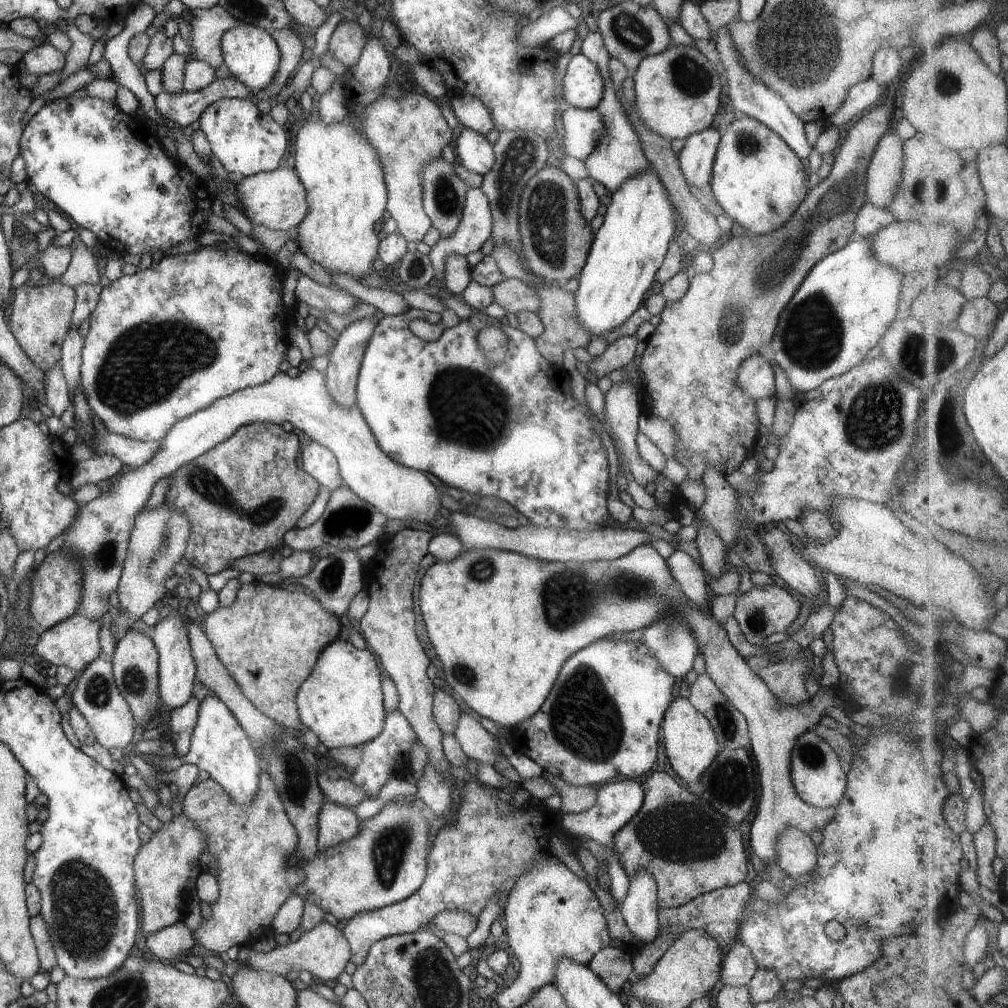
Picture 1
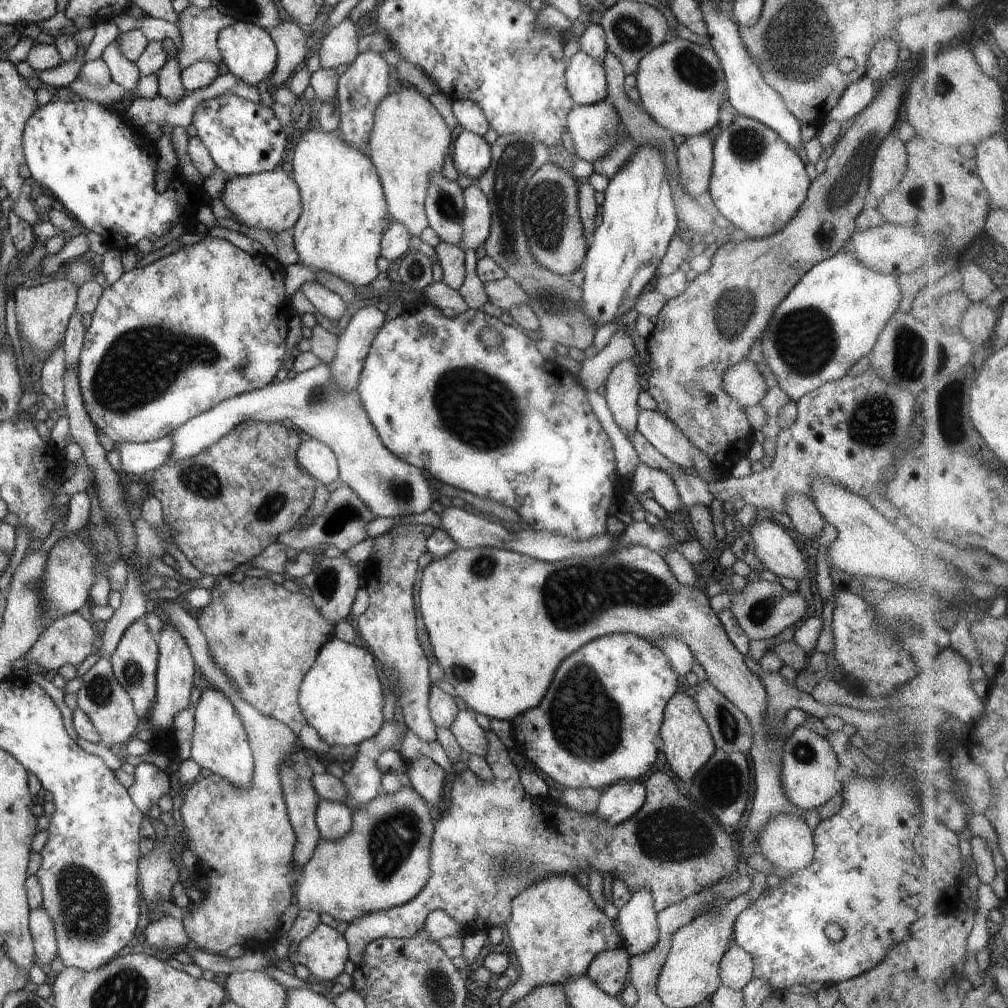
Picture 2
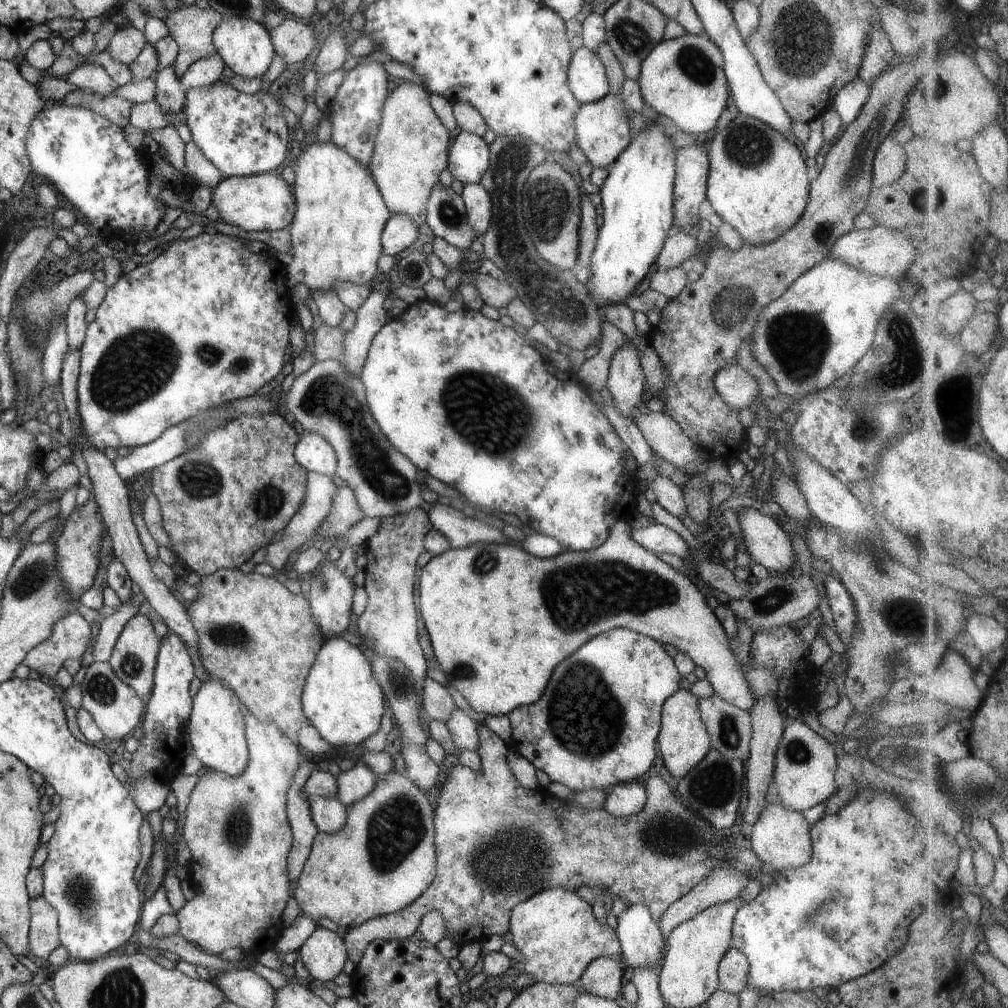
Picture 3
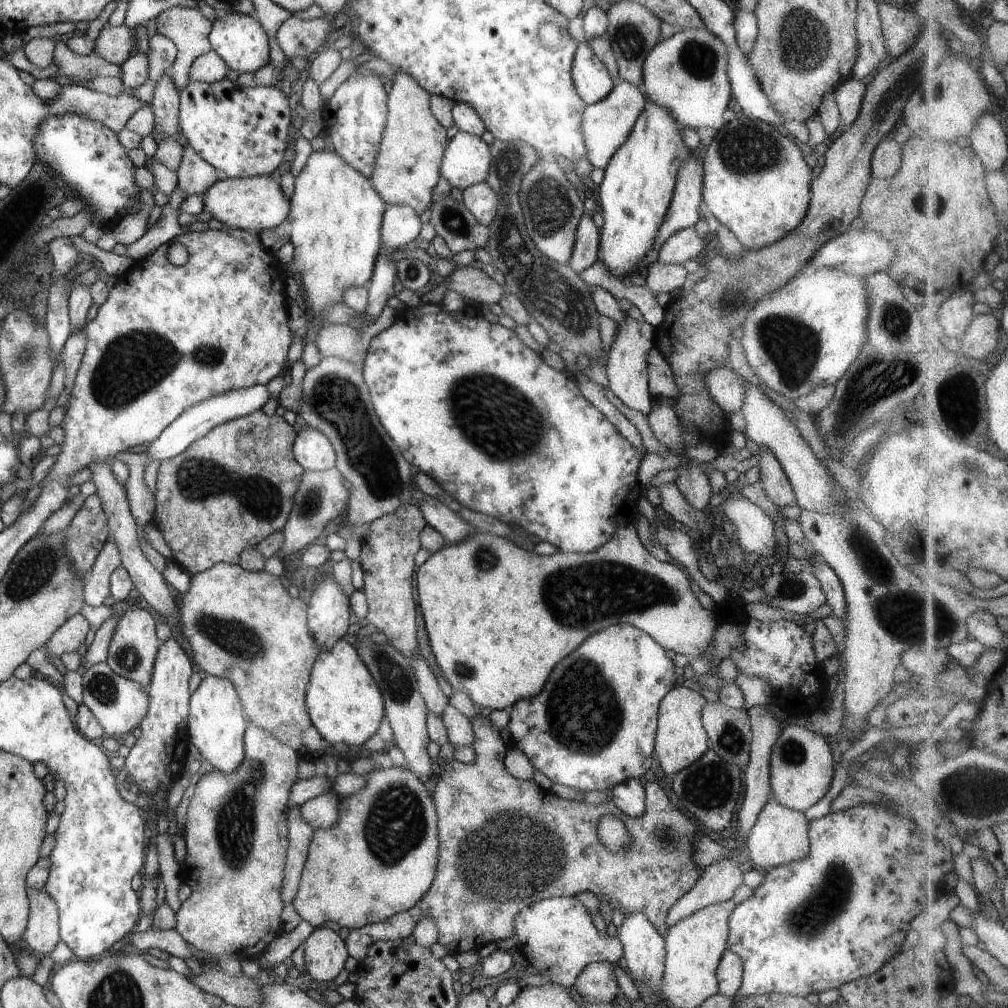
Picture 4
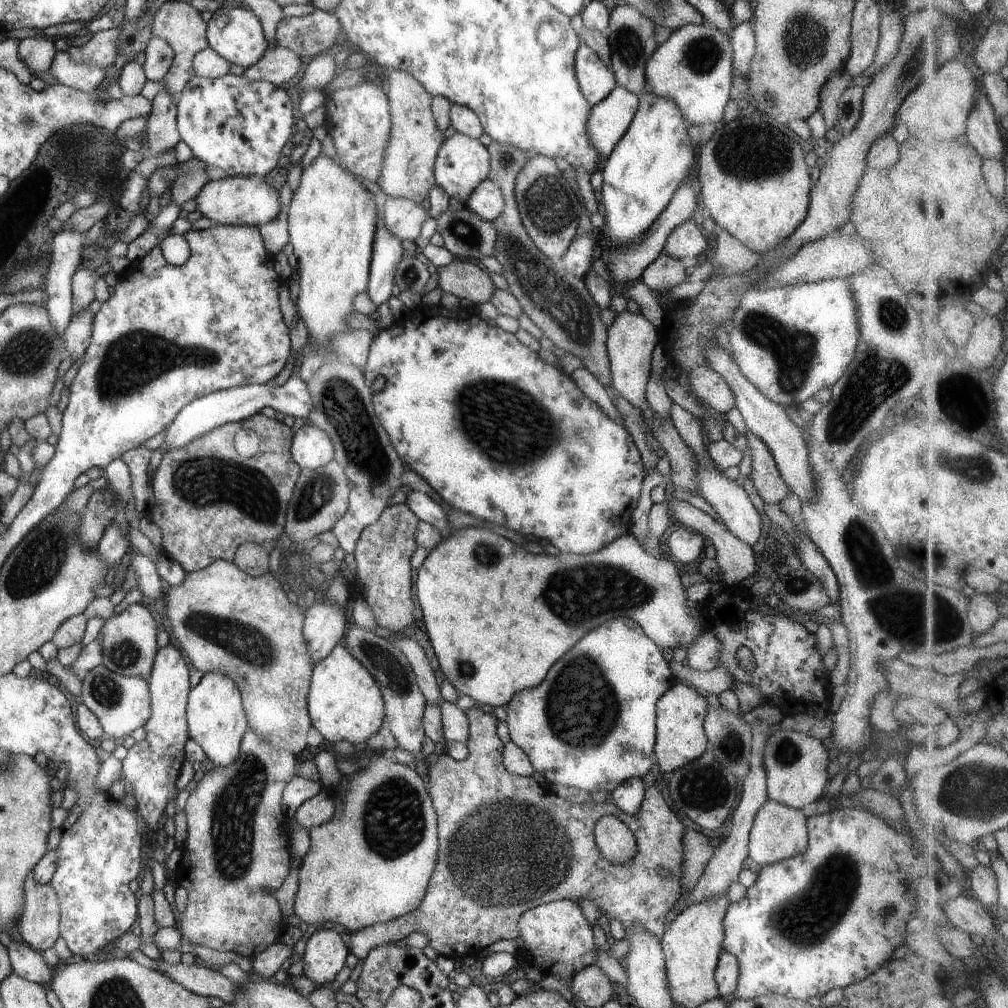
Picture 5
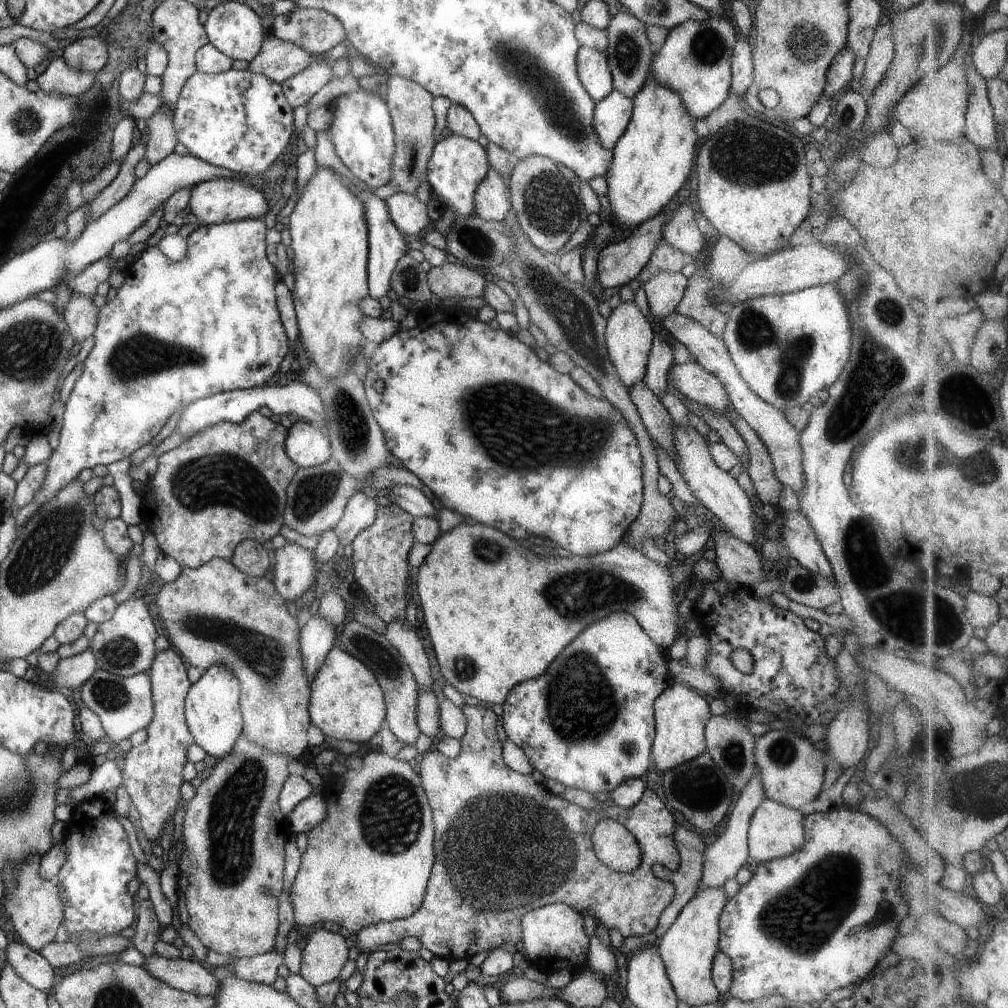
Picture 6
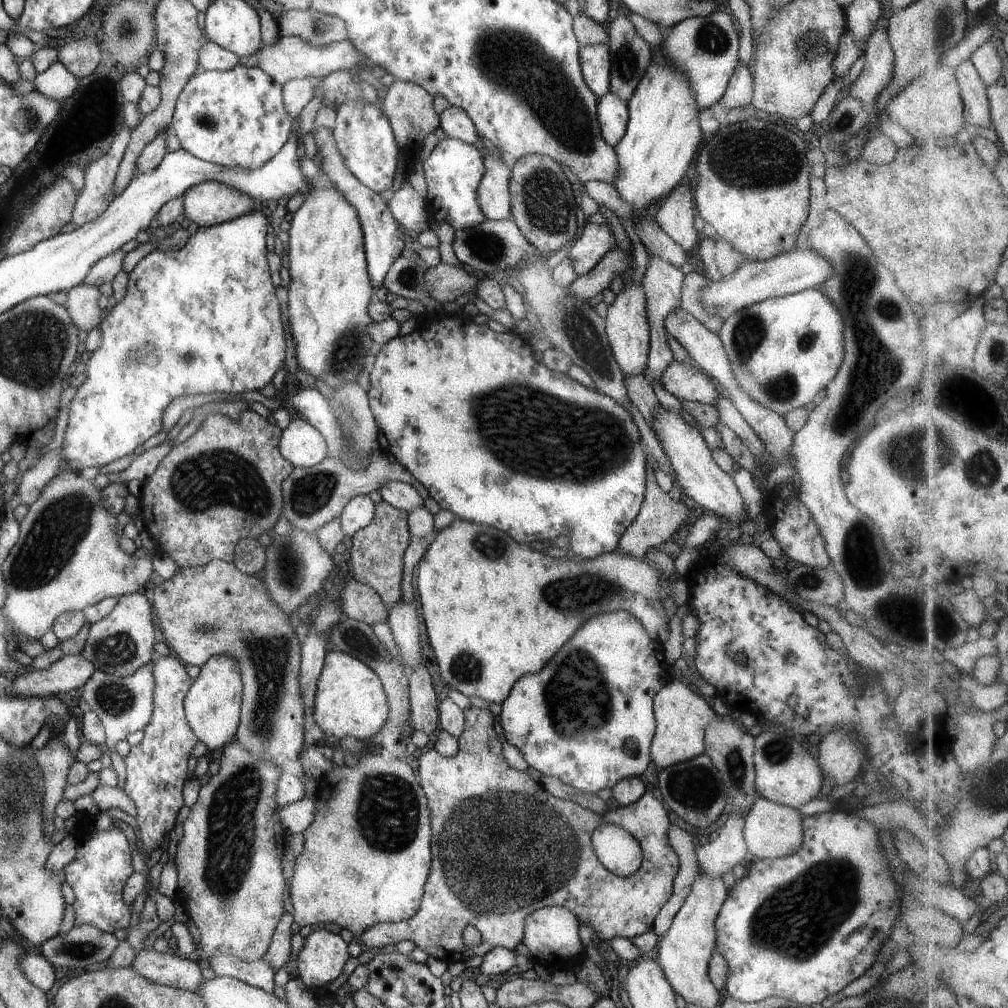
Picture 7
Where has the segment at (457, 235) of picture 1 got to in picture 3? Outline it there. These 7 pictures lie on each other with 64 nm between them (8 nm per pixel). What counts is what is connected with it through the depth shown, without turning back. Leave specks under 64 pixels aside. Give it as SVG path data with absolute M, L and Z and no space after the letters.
M468 183L463 187L461 196L468 226L475 235L483 235L491 219L488 193L478 183Z

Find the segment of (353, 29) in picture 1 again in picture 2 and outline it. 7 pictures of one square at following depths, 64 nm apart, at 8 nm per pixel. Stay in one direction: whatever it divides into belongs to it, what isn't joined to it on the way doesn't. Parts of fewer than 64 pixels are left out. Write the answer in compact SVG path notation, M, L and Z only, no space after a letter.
M343 20L323 38L318 56L320 67L335 69L339 65L350 64L357 57L358 24Z

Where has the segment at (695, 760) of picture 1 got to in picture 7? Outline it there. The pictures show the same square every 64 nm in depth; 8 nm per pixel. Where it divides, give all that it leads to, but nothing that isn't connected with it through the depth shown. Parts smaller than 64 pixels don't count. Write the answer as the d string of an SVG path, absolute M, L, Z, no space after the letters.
M672 679L665 684L665 686L662 686L657 690L657 692L654 694L652 698L652 709L654 712L654 718L655 718L655 730L654 735L651 740L650 744L650 760L652 760L656 766L659 766L660 769L667 768L667 766L671 766L673 764L677 764L679 762L683 762L684 760L695 758L698 754L701 754L704 751L704 732L705 727L707 724L711 724L713 720L715 720L718 716L713 712L713 710L707 705L707 702L701 697L701 695L698 693L698 691L688 682L683 682L681 680L675 680Z

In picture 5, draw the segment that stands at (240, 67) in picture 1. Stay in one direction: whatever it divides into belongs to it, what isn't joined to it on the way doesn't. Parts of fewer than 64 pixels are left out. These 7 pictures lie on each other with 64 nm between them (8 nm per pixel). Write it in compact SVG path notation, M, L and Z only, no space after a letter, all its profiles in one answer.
M219 8L211 14L207 14L205 21L207 23L206 37L208 46L213 48L221 58L225 58L229 64L247 68L253 66L265 52L267 41L265 40L263 29L259 19L249 8Z

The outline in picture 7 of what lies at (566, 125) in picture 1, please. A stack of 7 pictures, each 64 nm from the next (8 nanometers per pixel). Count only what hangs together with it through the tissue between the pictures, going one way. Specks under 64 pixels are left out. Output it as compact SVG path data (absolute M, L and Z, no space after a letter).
M606 92L597 98L597 124L601 138L613 148L625 132L628 119L627 103Z

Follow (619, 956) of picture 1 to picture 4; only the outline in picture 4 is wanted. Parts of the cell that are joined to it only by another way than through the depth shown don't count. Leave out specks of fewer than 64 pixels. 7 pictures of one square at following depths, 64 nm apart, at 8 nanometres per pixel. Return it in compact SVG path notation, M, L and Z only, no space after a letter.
M608 961L591 962L577 976L574 987L583 1000L589 1003L613 1002L619 988L612 964Z

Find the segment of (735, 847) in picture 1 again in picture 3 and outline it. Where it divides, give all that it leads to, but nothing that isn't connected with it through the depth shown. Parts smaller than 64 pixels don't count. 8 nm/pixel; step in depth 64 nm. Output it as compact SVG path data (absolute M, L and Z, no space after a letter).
M478 724L478 736L480 739L480 744L477 750L475 750L480 757L481 770L473 771L468 767L462 765L456 765L452 770L445 771L448 775L445 783L441 787L440 794L437 799L437 807L434 809L434 836L433 836L433 847L434 847L434 876L432 877L431 883L423 893L413 900L410 904L407 904L402 910L388 913L385 915L380 915L377 917L372 917L371 919L365 920L358 926L353 926L347 928L344 937L342 938L345 949L346 956L353 963L359 962L367 944L376 939L382 939L383 941L389 940L403 940L415 937L417 934L416 928L420 924L421 918L430 911L437 910L443 919L445 920L445 925L447 928L446 936L450 940L453 940L461 948L466 942L478 940L483 943L489 935L497 934L500 936L505 936L507 934L510 911L511 908L519 902L530 898L533 894L536 894L542 889L547 889L550 887L559 886L571 891L577 890L581 884L586 884L587 886L597 885L600 888L603 886L609 889L609 892L614 895L622 897L627 905L638 902L645 901L654 922L657 923L661 914L673 903L678 900L682 895L685 895L689 890L692 890L699 882L702 882L705 878L711 875L713 870L722 868L725 862L729 862L731 859L731 850L728 851L727 855L723 856L723 860L714 857L710 853L710 849L715 847L718 842L715 836L715 828L704 818L699 815L696 811L689 809L685 804L682 804L677 800L677 796L673 795L673 790L669 788L667 782L663 782L661 776L651 776L647 778L645 782L644 790L646 793L646 802L643 809L636 814L614 818L607 815L602 808L584 810L580 807L572 806L567 800L561 800L550 796L544 789L537 789L535 791L523 788L521 784L517 783L517 780L513 777L511 770L506 762L506 757L511 748L509 748L501 738L498 738L485 724Z

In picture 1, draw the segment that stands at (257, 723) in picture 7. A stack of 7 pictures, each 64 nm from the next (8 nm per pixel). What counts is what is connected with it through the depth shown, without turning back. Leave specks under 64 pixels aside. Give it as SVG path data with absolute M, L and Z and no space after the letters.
M257 577L238 586L235 598L229 606L218 606L207 614L202 631L213 646L217 660L223 664L247 700L277 724L292 730L301 730L303 727L299 722L295 704L297 689L315 666L321 650L338 638L341 626L339 619L325 612L319 602L304 589L288 592L281 583Z

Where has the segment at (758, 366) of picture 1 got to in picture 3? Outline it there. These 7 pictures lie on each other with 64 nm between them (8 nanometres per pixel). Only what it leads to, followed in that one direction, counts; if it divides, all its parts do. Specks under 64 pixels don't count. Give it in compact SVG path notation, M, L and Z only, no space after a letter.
M738 365L721 368L713 378L713 387L722 402L737 410L747 409L760 393L753 376Z

